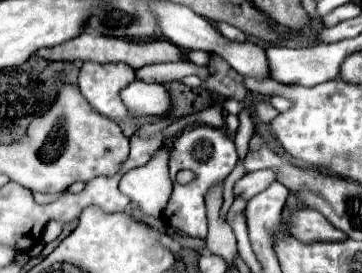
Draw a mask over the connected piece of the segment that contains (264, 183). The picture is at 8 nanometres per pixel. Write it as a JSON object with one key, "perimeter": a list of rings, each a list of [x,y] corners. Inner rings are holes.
{"perimeter":[[[258,170],[258,172],[250,172],[244,178],[240,178],[234,186],[234,194],[240,194],[244,198],[252,198],[256,194],[260,194],[262,190],[266,190],[274,180],[276,180],[278,170]]]}

